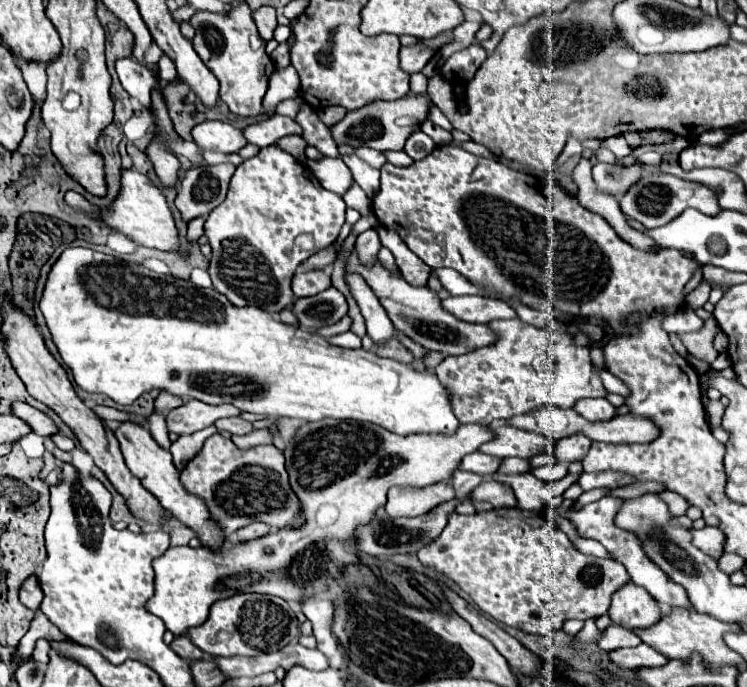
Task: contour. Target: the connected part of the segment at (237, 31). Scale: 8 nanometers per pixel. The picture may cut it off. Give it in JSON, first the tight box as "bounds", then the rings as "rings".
{"bounds":[189,6,275,116],"rings":[[[233,6],[227,16],[197,12],[189,22],[195,28],[193,48],[199,58],[203,58],[205,66],[217,76],[219,98],[229,106],[229,110],[237,116],[267,114],[263,108],[263,96],[275,66],[265,52],[265,40],[257,32],[249,6]]]}

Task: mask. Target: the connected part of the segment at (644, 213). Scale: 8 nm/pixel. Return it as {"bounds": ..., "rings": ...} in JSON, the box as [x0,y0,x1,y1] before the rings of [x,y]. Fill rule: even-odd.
{"bounds":[621,174,721,228],"rings":[[[645,174],[639,182],[635,182],[629,192],[621,198],[621,210],[629,218],[639,220],[645,228],[659,228],[677,218],[685,208],[695,208],[707,216],[717,216],[721,212],[719,206],[719,190],[709,188],[697,182],[687,182],[671,174]]]}

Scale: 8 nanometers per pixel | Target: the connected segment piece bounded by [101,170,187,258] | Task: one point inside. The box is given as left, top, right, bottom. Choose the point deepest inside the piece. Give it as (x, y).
(140, 211)

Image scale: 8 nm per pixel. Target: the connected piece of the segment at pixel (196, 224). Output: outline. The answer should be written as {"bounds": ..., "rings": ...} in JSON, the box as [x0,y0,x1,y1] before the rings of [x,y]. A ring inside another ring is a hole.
{"bounds":[187,216,205,240],"rings":[[[199,216],[195,220],[189,222],[189,228],[187,228],[187,238],[189,240],[197,240],[199,236],[203,236],[203,224],[205,224],[205,216]]]}

